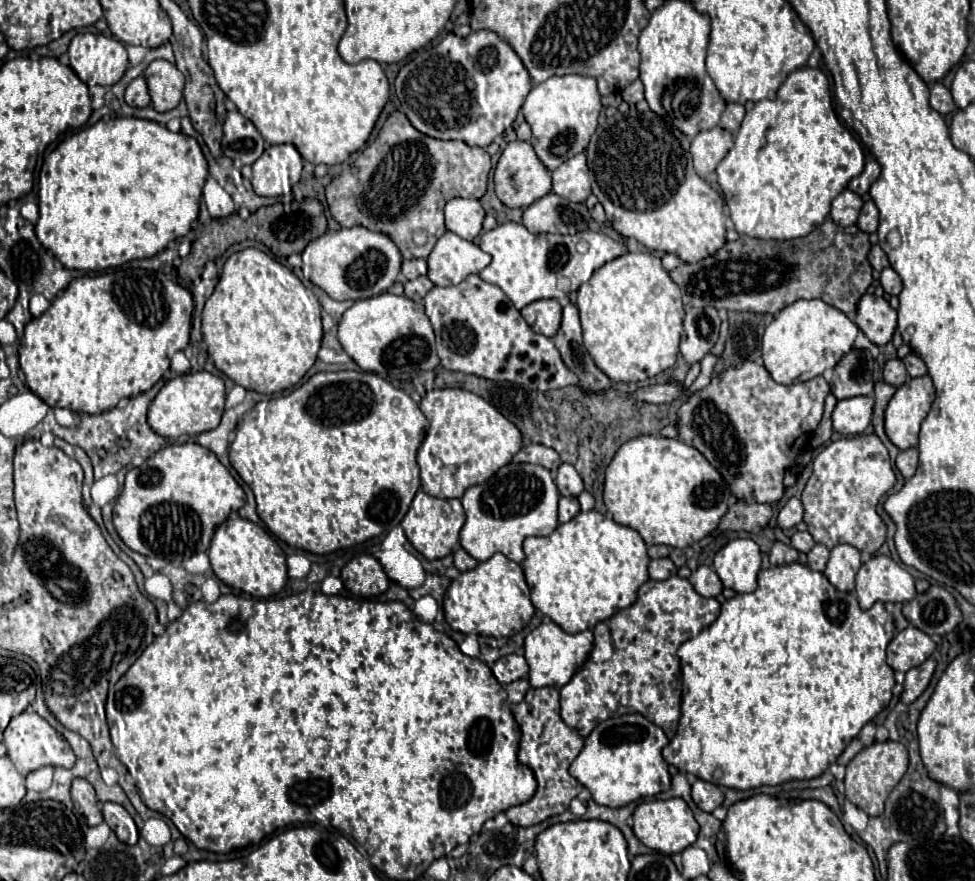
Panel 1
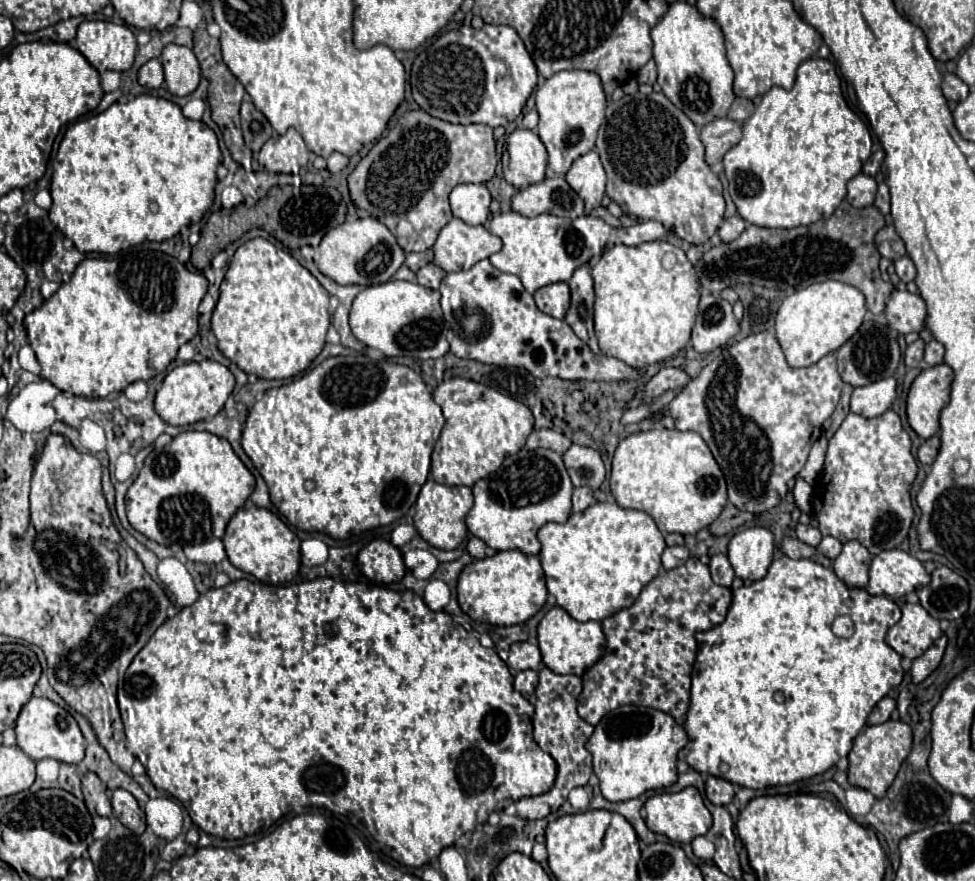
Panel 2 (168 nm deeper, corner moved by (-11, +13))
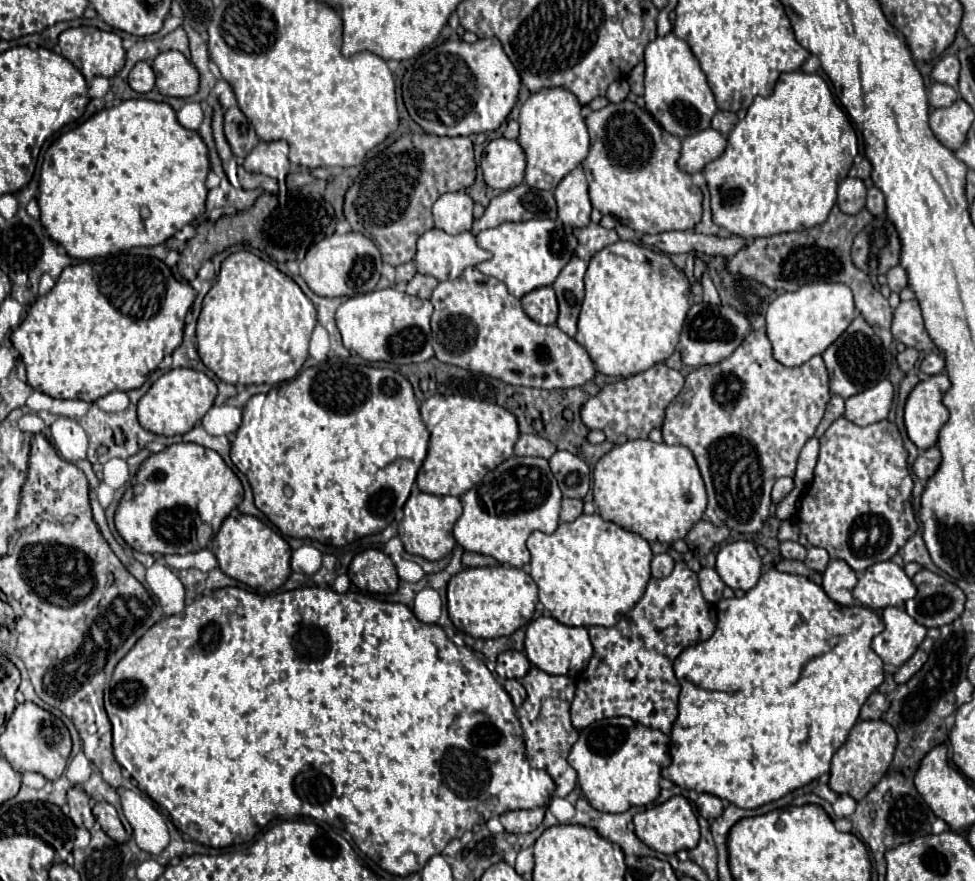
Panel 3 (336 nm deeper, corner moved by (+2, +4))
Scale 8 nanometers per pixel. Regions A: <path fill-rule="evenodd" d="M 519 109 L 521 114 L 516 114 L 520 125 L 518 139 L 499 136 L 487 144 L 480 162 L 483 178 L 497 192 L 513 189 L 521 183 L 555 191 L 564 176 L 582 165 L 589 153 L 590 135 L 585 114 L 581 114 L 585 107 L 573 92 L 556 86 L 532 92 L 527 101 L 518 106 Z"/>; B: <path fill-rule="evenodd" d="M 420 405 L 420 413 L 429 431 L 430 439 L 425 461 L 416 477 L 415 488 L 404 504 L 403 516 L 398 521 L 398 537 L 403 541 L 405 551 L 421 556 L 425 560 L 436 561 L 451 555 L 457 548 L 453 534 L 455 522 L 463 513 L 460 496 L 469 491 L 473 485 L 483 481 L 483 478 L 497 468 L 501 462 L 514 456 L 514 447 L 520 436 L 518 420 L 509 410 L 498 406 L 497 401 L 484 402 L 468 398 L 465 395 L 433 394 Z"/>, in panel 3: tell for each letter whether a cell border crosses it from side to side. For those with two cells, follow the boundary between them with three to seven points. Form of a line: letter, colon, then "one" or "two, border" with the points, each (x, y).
A: two, border (517, 140), (526, 159), (524, 182)
B: two, border (415, 488), (417, 487), (427, 493), (459, 497)

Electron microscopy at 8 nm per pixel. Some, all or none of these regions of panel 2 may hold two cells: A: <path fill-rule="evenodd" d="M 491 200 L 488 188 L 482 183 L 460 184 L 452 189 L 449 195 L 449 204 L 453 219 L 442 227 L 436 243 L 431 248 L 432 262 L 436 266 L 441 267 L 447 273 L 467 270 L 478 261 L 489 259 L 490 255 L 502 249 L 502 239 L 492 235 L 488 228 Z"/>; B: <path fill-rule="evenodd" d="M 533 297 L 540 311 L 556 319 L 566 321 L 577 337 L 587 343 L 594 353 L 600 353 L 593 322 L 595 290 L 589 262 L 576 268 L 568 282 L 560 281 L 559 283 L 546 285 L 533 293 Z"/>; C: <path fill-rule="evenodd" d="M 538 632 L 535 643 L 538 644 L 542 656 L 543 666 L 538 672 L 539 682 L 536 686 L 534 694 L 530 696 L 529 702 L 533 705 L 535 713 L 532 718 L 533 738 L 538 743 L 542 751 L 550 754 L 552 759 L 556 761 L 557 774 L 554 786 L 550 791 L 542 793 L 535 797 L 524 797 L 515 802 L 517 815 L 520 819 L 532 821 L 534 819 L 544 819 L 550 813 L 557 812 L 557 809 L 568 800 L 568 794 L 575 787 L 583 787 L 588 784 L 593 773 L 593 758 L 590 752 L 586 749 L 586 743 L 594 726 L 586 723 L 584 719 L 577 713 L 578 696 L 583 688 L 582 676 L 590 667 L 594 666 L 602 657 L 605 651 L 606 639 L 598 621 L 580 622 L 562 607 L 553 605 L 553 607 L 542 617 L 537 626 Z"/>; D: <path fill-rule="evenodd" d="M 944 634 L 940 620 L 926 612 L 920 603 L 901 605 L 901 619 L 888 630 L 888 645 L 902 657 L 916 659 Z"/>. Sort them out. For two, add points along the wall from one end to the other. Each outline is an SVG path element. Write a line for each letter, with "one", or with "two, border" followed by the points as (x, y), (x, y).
A: two, border (453, 218), (461, 218), (472, 225), (483, 223), (487, 225)
B: two, border (567, 282), (570, 301), (563, 320)
C: two, border (543, 666), (548, 666), (561, 674), (570, 673), (581, 676)
D: one

